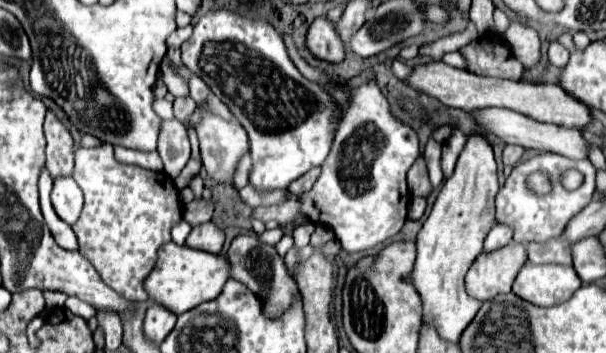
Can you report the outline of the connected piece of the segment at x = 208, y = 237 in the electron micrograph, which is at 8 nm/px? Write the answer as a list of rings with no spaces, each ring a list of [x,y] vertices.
[[[205,222],[199,224],[191,230],[191,234],[187,236],[187,246],[189,248],[197,248],[197,250],[209,250],[211,254],[219,254],[225,242],[225,234],[221,228],[217,228],[213,222]]]

